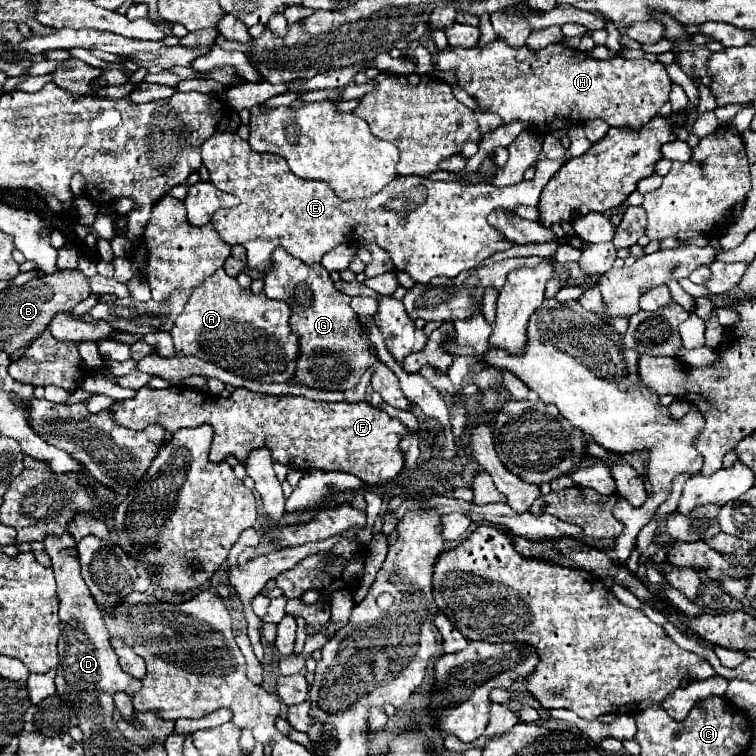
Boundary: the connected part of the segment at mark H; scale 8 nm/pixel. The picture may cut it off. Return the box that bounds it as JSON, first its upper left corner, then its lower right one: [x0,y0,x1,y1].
[437,40,671,134]

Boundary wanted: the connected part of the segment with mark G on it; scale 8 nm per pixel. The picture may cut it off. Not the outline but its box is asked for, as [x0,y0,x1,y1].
[265,248,409,410]

